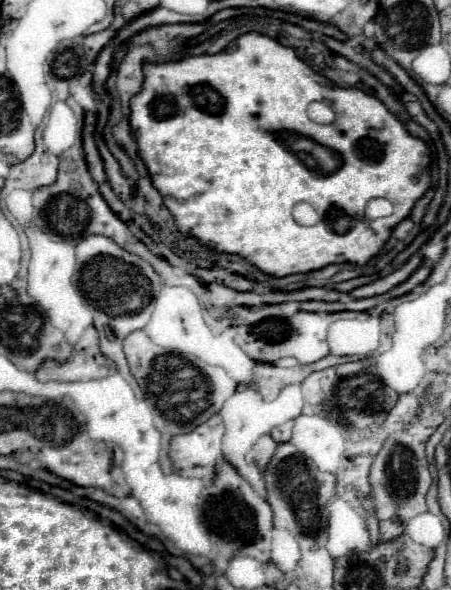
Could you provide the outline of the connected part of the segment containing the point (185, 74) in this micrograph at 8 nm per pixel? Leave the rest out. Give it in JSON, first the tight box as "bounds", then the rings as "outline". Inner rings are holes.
{"bounds":[130,32,430,278],"outline":[[[248,32],[248,34],[238,36],[218,54],[200,54],[200,56],[186,54],[180,60],[144,64],[142,90],[136,96],[132,96],[132,100],[130,100],[130,128],[132,128],[132,136],[138,144],[138,156],[146,164],[150,180],[152,180],[154,188],[162,194],[166,208],[172,212],[178,230],[186,236],[198,238],[202,244],[212,246],[214,250],[238,254],[238,256],[246,258],[252,266],[256,266],[258,270],[262,270],[270,276],[276,276],[276,278],[282,278],[282,276],[288,276],[288,274],[306,274],[306,272],[312,272],[312,270],[320,270],[328,264],[340,264],[340,262],[366,264],[372,256],[378,254],[378,250],[384,246],[384,242],[392,234],[394,226],[410,214],[414,202],[418,198],[422,198],[424,192],[430,186],[428,146],[420,138],[410,136],[408,130],[402,126],[402,122],[398,122],[398,118],[392,116],[376,96],[370,96],[370,94],[362,92],[358,88],[336,86],[326,76],[314,72],[290,48],[286,48],[286,46],[278,44],[276,40],[272,40],[264,34],[258,34],[258,32]],[[314,100],[326,102],[336,112],[336,118],[334,118],[332,124],[316,124],[308,118],[306,108]],[[372,198],[390,200],[396,206],[394,214],[388,216],[388,218],[378,218],[376,222],[368,222],[364,218],[364,206]],[[304,202],[310,202],[316,208],[316,212],[320,214],[320,222],[318,222],[318,219],[314,219],[309,205]]]}

